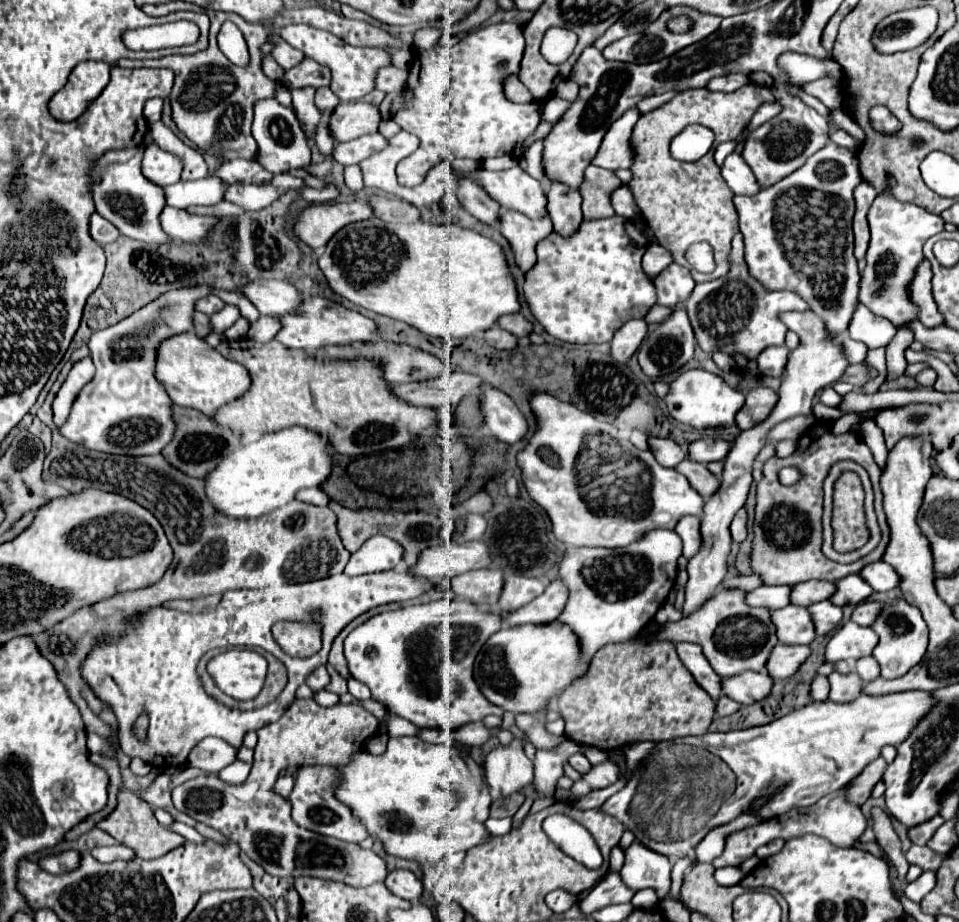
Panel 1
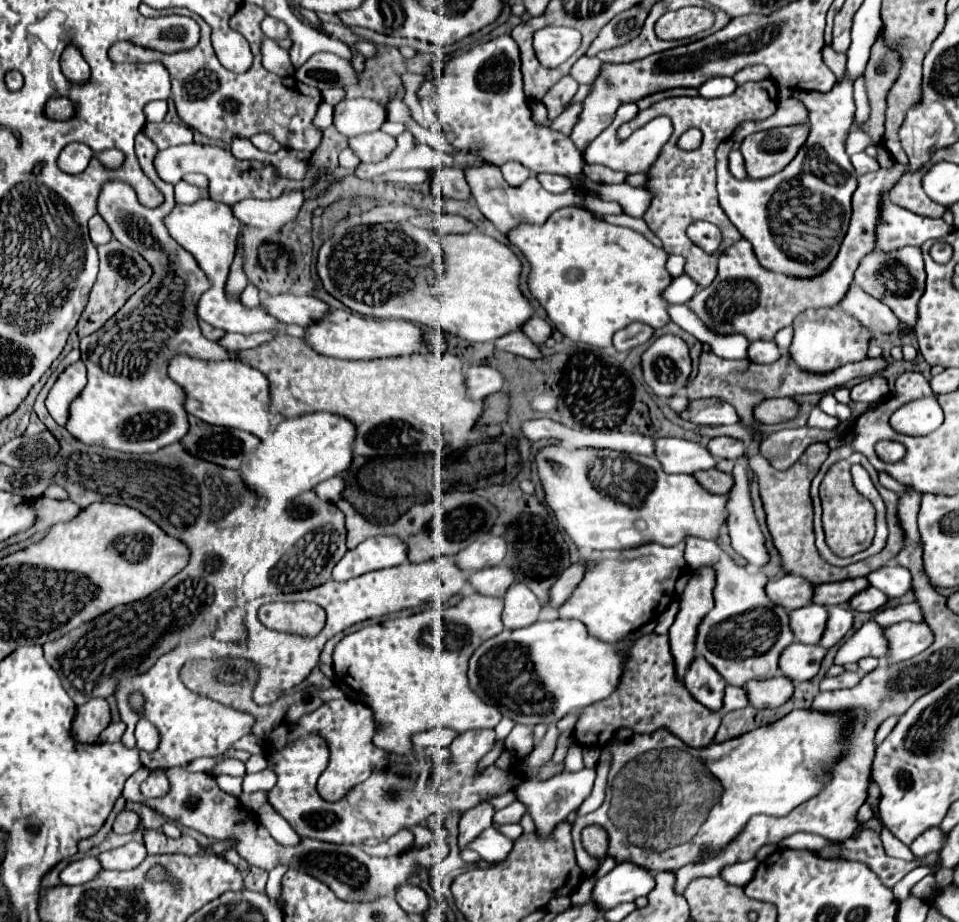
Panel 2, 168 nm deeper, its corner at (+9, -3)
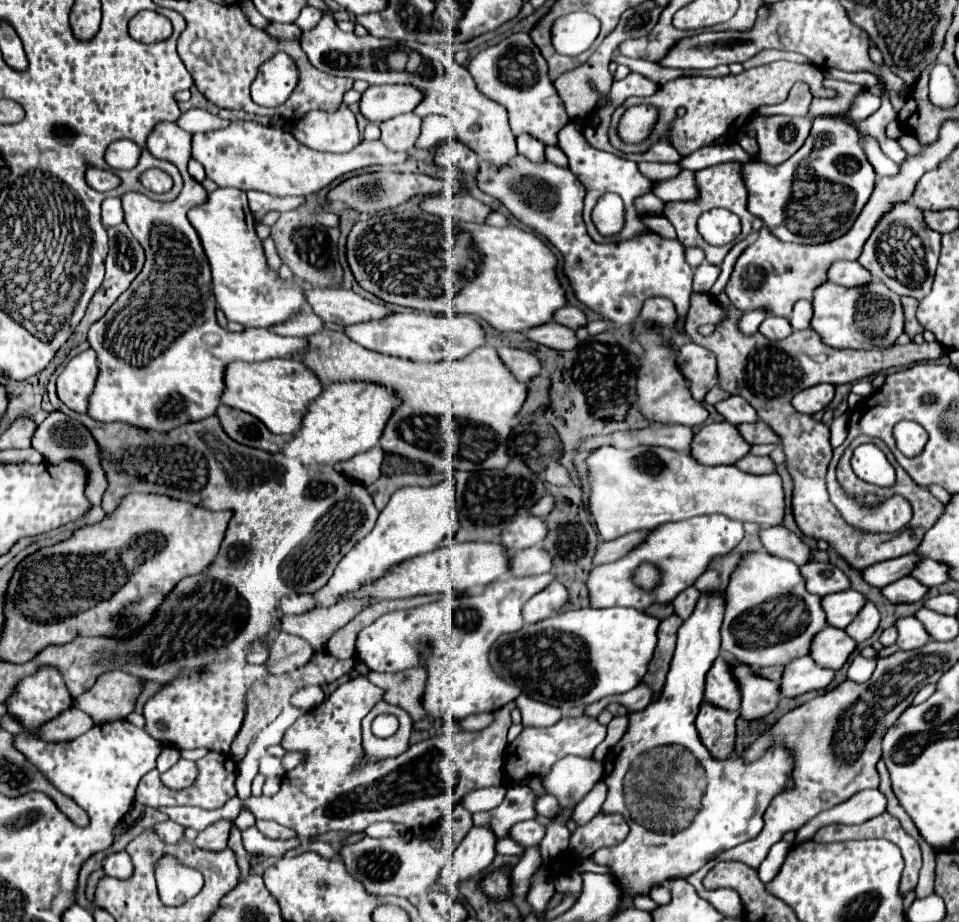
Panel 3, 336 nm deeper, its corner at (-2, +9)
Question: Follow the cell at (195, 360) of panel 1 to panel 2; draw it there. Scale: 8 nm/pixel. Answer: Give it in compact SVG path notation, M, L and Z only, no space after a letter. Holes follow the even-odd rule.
M176 354L168 364L168 376L182 386L186 398L184 408L188 414L220 426L232 426L246 432L252 432L258 438L268 434L268 426L274 426L274 416L266 410L270 392L268 380L256 368L234 360L218 360L208 362L200 358L192 358L188 354Z

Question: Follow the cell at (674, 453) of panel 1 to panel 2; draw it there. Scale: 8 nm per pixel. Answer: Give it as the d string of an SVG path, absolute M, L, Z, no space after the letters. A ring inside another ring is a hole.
M680 438L654 440L654 456L660 460L664 472L668 474L692 474L698 470L714 468L716 464L704 444Z

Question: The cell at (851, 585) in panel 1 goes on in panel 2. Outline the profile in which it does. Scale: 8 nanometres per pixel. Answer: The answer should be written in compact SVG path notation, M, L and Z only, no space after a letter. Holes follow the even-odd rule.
M868 586L868 588L864 588L864 592L858 592L856 596L852 596L848 606L858 612L876 612L878 608L882 608L886 604L886 600L888 598L880 590Z

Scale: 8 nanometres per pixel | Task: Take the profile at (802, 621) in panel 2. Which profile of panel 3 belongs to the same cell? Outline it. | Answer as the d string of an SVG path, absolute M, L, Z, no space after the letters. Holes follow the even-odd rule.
M845 590L825 596L823 610L827 614L827 622L835 628L847 628L847 624L851 624L851 620L859 614L865 602L865 596L857 590Z

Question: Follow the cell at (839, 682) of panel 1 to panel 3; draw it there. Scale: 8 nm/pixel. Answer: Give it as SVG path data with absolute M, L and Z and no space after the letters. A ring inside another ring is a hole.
M855 656L855 660L849 666L847 676L849 676L849 680L855 680L855 682L867 682L867 678L873 674L873 670L875 670L875 660Z

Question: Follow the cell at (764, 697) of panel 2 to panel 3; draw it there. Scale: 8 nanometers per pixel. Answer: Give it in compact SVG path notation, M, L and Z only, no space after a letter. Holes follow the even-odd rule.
M805 656L787 664L781 678L781 694L795 698L811 690L823 690L831 684L833 678L835 670L821 668L819 664L815 664L815 660L811 660L811 656Z

